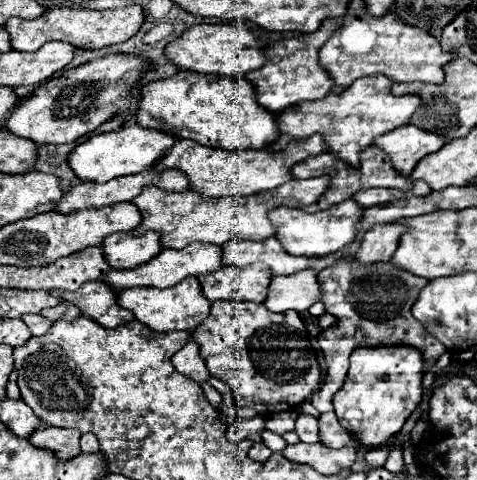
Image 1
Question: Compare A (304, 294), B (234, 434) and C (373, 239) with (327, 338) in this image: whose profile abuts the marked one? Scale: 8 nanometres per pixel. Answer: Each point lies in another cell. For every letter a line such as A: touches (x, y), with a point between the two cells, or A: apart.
A: touches (319, 286)
B: apart
C: touches (370, 263)

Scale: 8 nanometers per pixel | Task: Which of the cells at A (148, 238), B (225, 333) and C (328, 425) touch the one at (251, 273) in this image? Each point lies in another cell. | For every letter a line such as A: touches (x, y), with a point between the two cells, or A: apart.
A: apart
B: touches (237, 301)
C: apart

